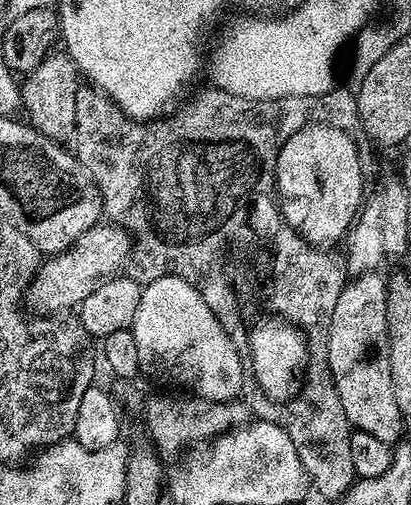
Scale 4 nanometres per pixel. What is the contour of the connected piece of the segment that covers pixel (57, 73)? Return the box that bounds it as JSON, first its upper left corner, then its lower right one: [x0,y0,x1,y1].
[20,51,80,143]

